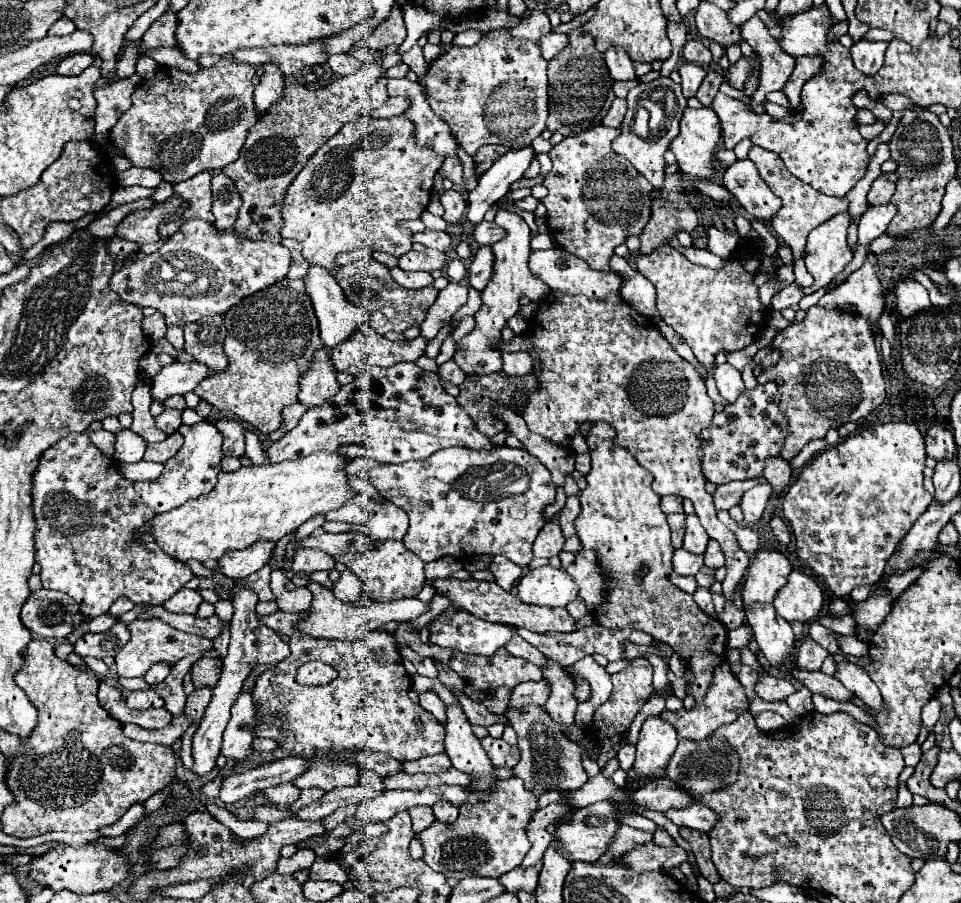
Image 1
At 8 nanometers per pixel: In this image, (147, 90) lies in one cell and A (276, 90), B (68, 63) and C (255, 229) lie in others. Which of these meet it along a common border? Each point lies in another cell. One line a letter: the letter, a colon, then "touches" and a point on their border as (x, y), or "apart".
A: touches (254, 102)
B: apart
C: touches (242, 145)

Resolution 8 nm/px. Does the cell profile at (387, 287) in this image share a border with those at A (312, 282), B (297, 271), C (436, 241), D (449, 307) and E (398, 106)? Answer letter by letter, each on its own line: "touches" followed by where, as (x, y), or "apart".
A: touches (350, 301)
B: apart
C: apart
D: touches (428, 308)
E: apart

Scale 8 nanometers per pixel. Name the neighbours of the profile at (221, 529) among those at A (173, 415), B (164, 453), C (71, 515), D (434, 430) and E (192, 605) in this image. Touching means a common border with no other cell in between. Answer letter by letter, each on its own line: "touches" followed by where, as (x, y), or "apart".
A: apart
B: apart
C: touches (184, 503)
D: touches (311, 454)
E: apart

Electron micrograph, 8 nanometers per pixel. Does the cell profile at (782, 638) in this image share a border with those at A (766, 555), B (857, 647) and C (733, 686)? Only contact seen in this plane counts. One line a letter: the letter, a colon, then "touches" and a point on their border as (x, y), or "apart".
A: touches (758, 604)
B: apart
C: apart

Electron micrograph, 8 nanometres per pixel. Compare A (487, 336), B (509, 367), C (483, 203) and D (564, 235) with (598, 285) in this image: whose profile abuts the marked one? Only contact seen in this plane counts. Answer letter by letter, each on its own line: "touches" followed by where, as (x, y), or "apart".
A: touches (536, 274)
B: apart
C: apart
D: touches (582, 259)

